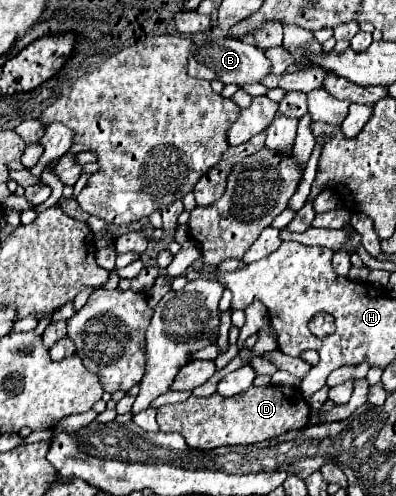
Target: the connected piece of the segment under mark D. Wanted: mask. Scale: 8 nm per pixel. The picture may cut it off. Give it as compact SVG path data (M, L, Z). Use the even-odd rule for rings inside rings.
M255 387L235 397L221 397L219 393L211 397L189 397L185 403L163 405L157 409L159 431L177 431L185 437L191 449L215 449L221 445L249 445L265 439L273 439L291 429L303 429L309 423L309 407L293 387Z

